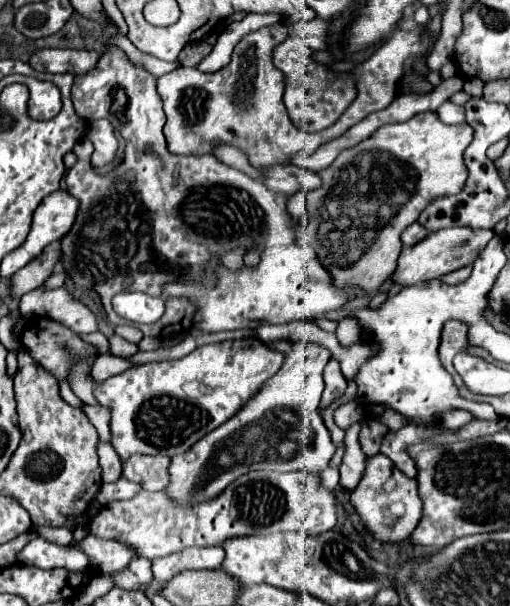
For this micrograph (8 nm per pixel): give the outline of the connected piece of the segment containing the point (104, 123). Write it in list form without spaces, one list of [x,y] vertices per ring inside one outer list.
[[[107,119],[93,121],[91,132],[87,132],[86,136],[95,145],[95,151],[91,155],[91,165],[95,167],[107,165],[117,151],[117,139],[115,139],[112,124]]]

